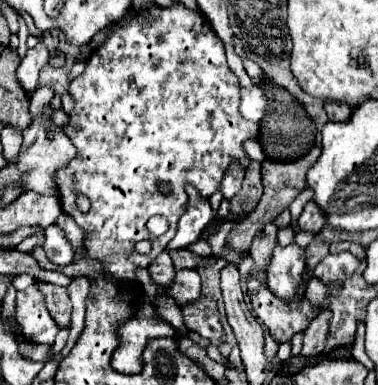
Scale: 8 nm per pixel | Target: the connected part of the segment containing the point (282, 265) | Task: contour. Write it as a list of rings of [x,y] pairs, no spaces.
[[[290,244],[286,248],[276,246],[272,260],[266,268],[268,288],[282,300],[294,302],[304,298],[306,290],[306,254],[298,244]]]

